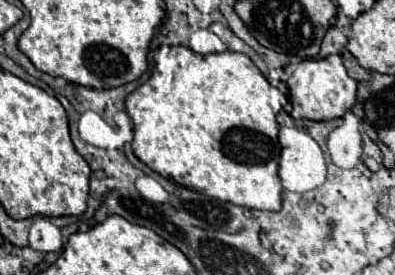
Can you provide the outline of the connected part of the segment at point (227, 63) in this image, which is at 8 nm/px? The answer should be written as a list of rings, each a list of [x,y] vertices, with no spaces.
[[[161,46],[155,54],[155,70],[151,78],[133,90],[125,102],[127,114],[135,124],[133,152],[153,172],[179,186],[249,210],[281,208],[283,188],[277,176],[281,148],[277,140],[279,124],[276,117],[288,98],[267,82],[245,54],[223,52],[203,56],[187,46]]]

